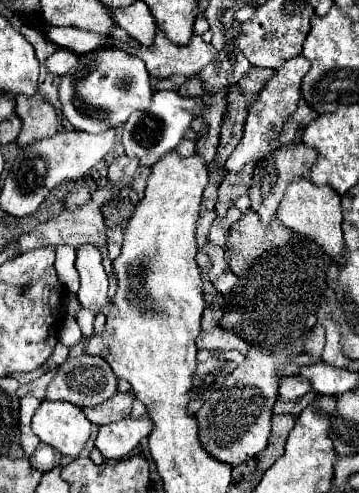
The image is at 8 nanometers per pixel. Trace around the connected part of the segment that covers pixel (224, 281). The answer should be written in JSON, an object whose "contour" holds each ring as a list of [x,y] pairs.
{"contour":[[[228,271],[228,273],[224,273],[224,275],[222,275],[214,285],[216,285],[216,289],[220,291],[220,293],[228,293],[237,282],[238,277],[236,277],[232,271]]]}

